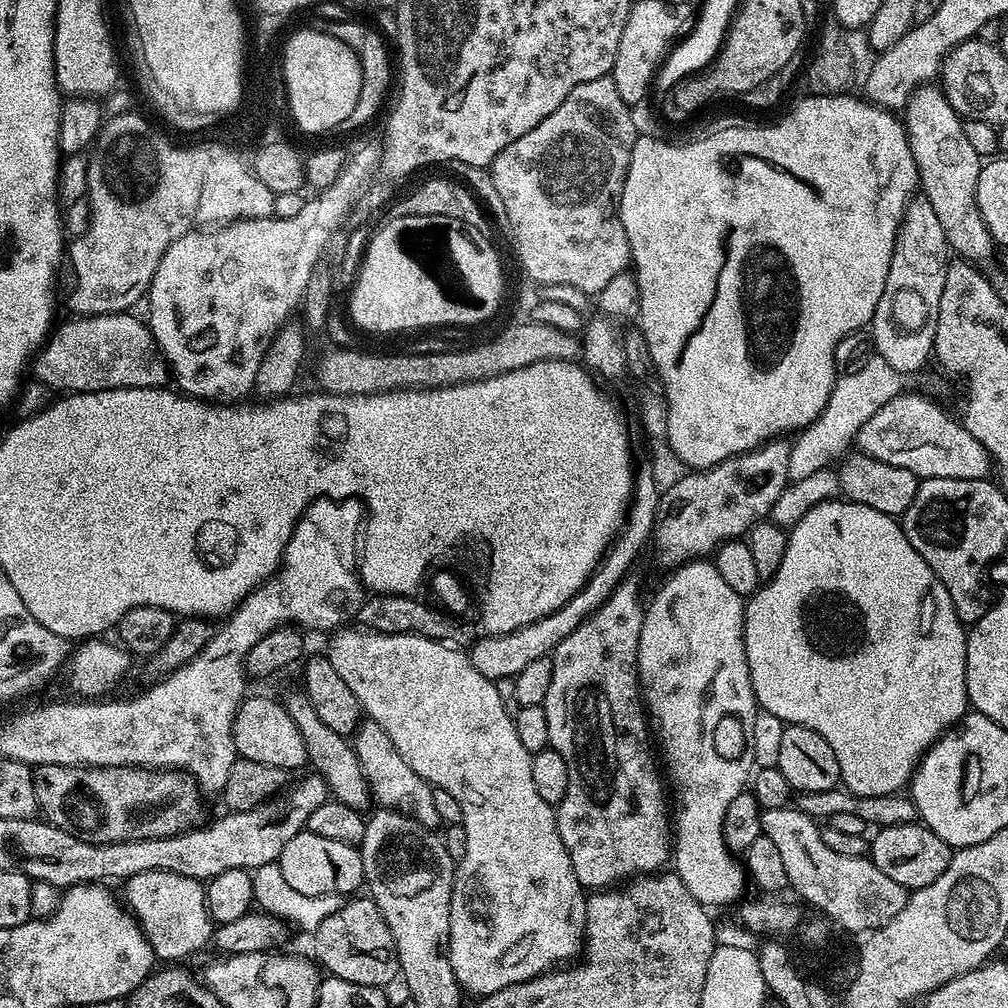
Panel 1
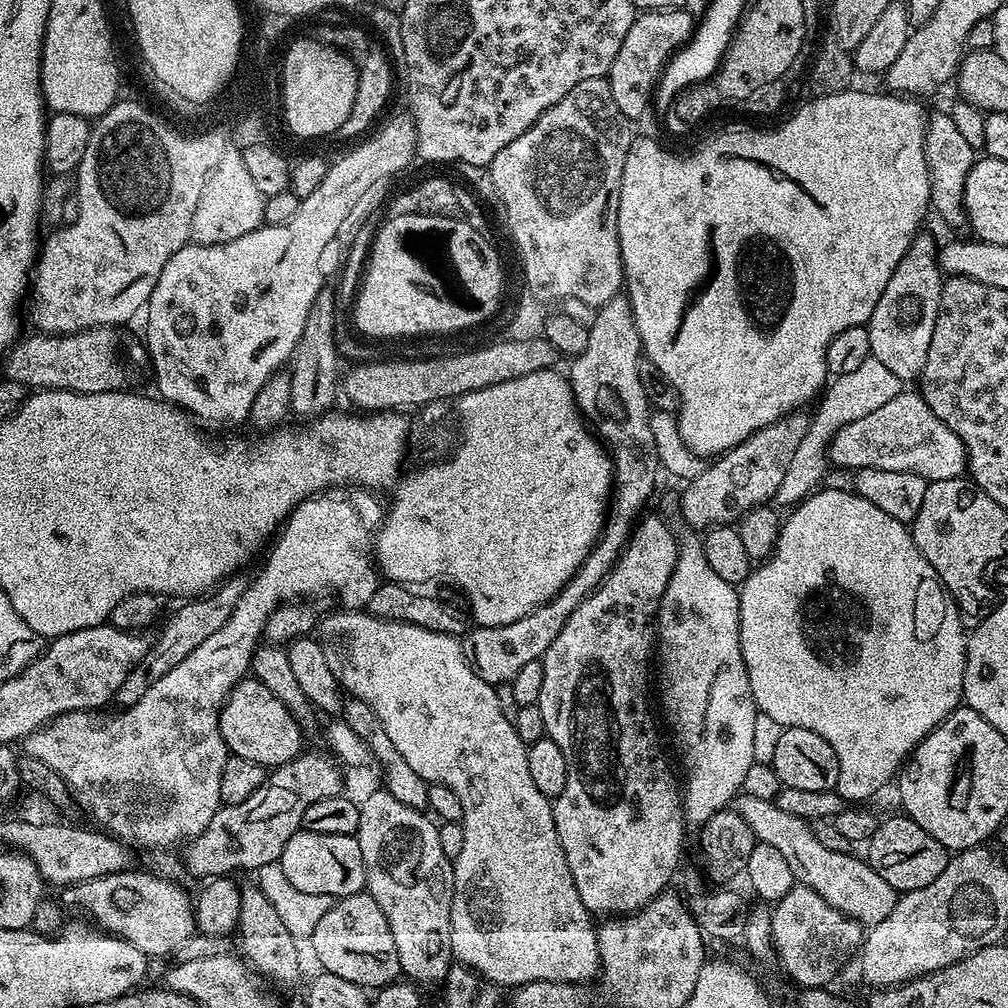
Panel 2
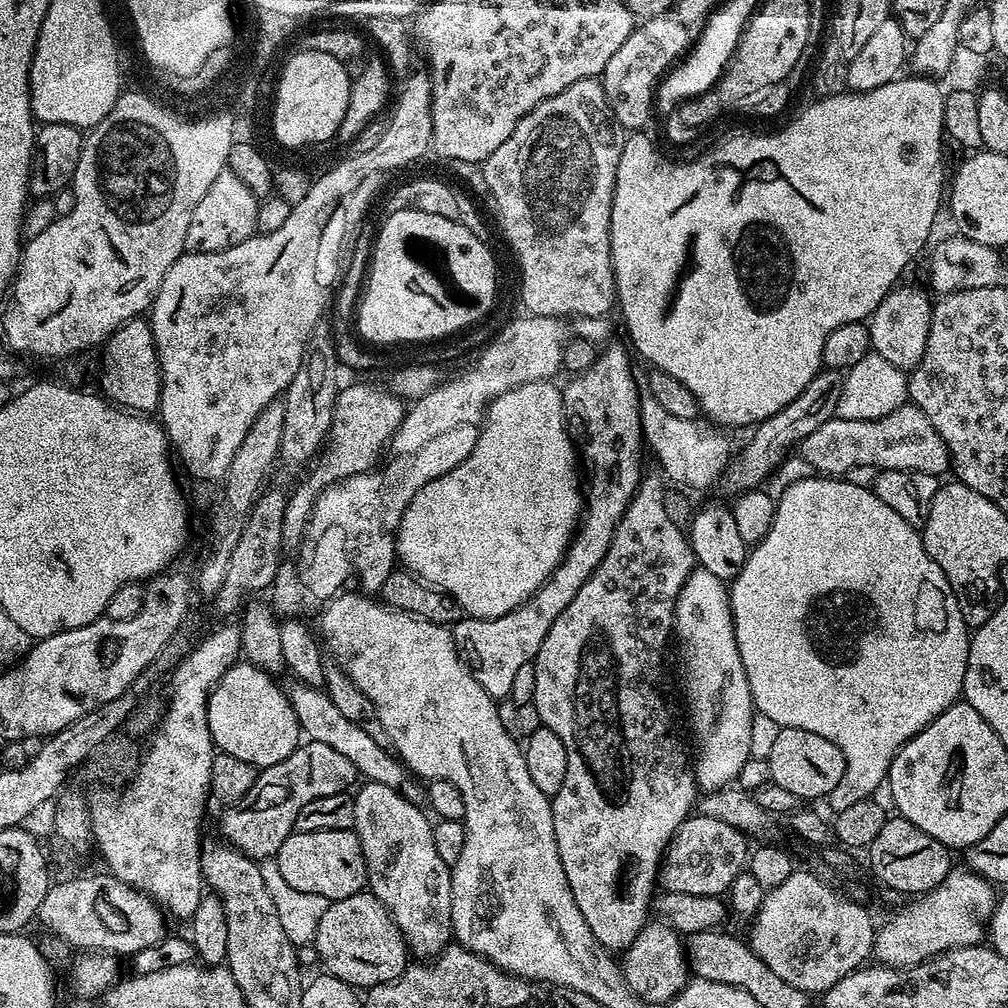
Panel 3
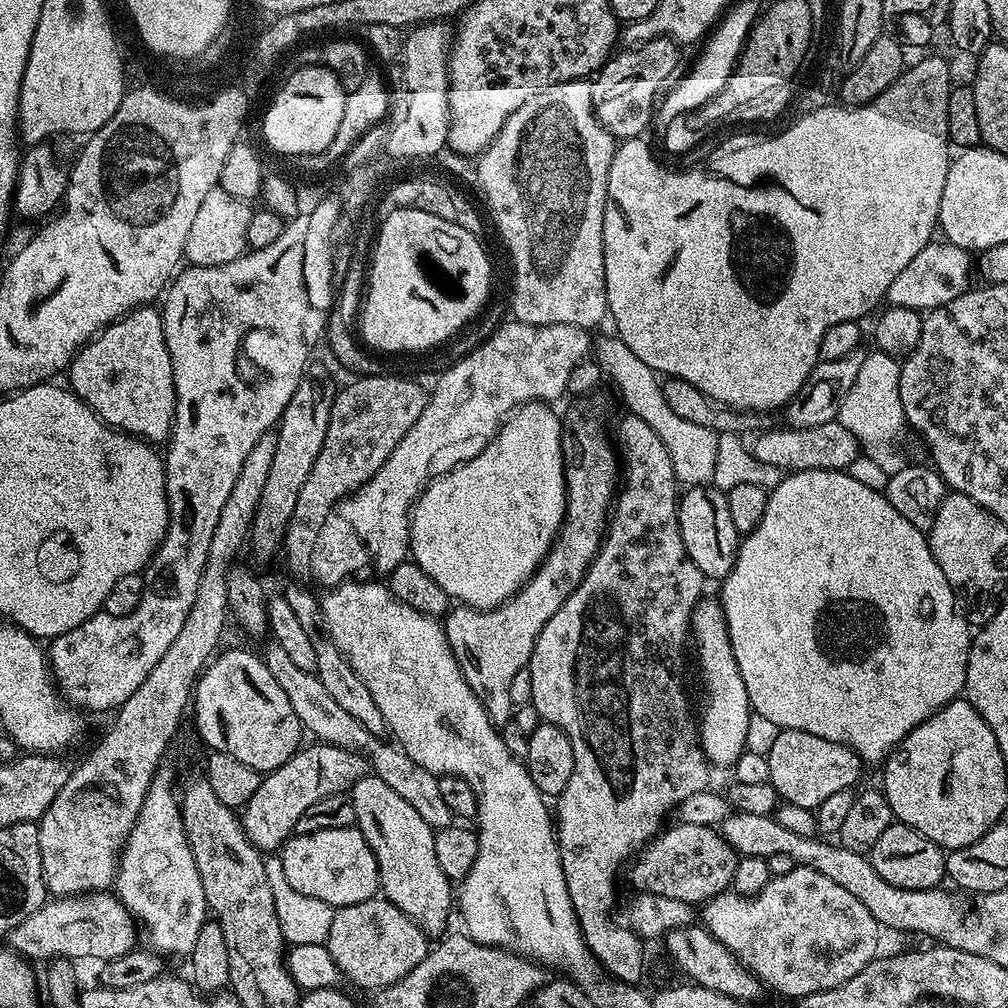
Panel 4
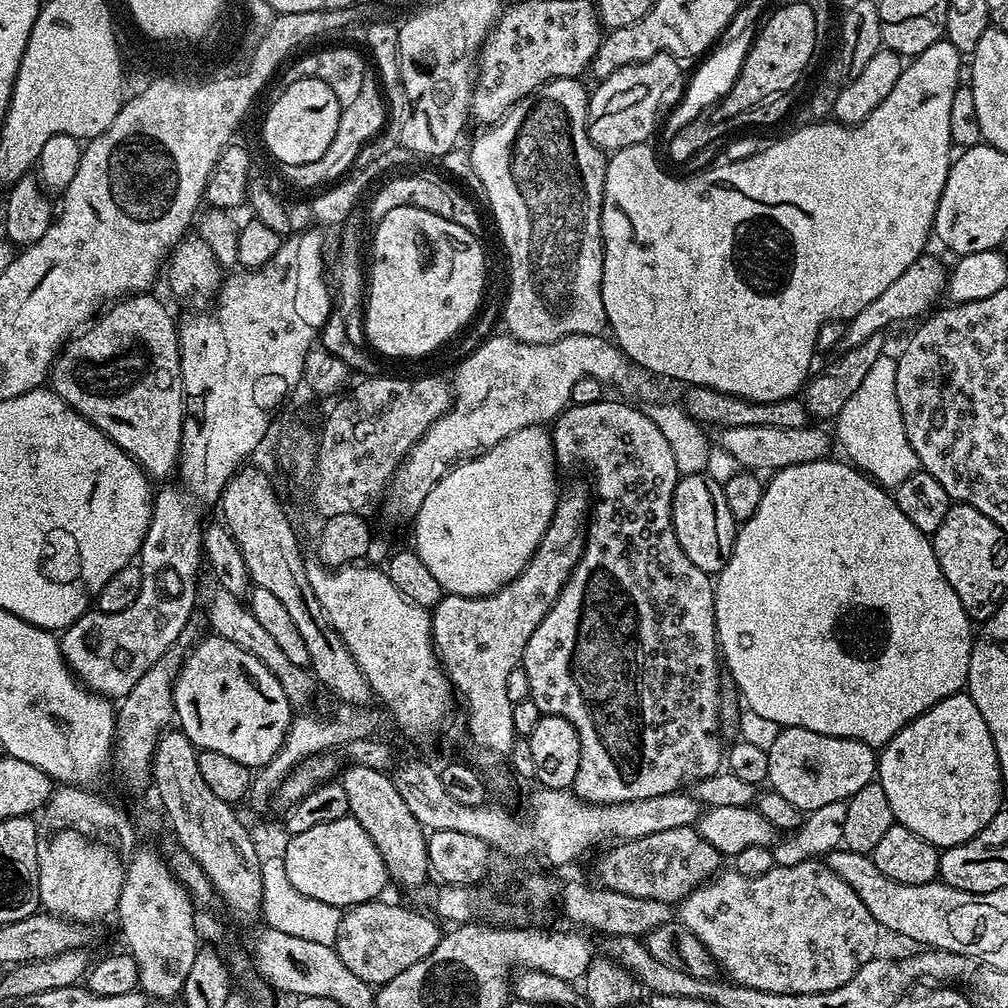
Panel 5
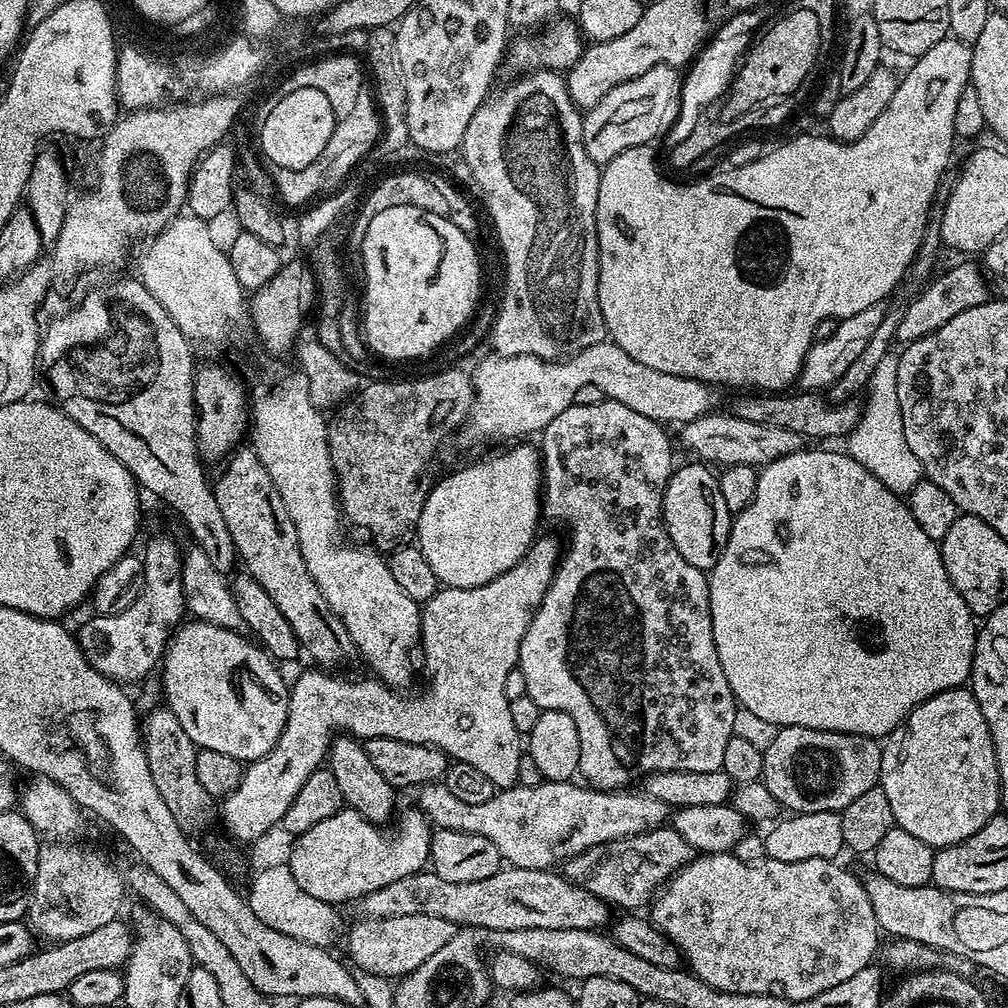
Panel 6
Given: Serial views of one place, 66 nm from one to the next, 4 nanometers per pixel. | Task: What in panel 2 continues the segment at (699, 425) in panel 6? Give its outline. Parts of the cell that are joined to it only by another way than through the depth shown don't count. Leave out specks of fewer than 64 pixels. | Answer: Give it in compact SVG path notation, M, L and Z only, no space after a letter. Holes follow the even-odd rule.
M901 390L878 410L842 426L829 442L827 459L838 468L894 470L918 474L929 482L961 479L968 467L968 455L954 430L926 406L916 390Z

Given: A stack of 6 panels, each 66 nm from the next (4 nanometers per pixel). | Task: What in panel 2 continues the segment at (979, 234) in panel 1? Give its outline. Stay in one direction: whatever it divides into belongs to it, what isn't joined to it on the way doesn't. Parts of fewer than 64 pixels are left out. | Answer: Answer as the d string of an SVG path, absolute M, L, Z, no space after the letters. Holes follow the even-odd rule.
M951 115L936 116L927 121L924 129L924 153L926 154L926 166L930 174L930 205L933 213L937 212L952 228L964 228L966 215L964 212L964 191L966 190L966 176L972 169L972 165L978 159L977 149L966 142L954 126Z

